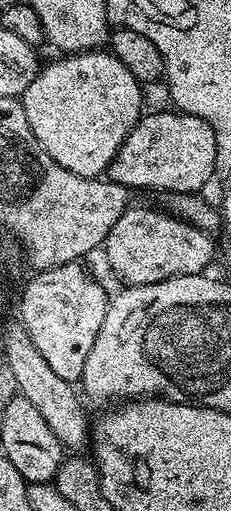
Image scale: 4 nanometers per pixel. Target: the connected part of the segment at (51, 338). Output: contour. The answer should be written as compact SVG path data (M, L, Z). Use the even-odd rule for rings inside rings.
M84 264L57 265L54 269L42 269L32 274L33 278L21 293L20 324L31 335L31 343L39 347L39 355L59 375L59 379L80 382L83 363L91 355L91 346L103 327L103 315L107 315L110 294L84 269Z

